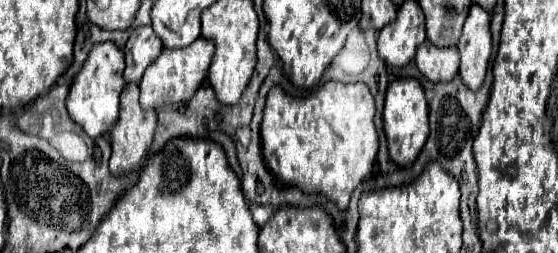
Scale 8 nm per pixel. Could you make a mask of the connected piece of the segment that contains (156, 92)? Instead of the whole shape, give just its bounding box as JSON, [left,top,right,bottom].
[139,38,215,108]

